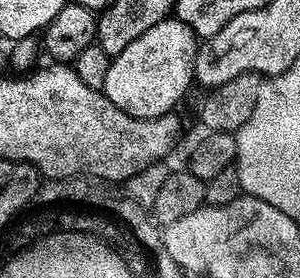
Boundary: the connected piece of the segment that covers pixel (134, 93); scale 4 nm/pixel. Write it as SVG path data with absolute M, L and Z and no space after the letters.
M169 16L153 24L143 35L137 36L136 40L128 44L118 55L111 57L108 74L104 79L104 86L101 88L103 94L120 112L128 112L128 116L137 118L159 118L171 113L174 105L186 94L186 89L194 82L194 61L198 55L200 39L198 35L188 28L176 16Z

